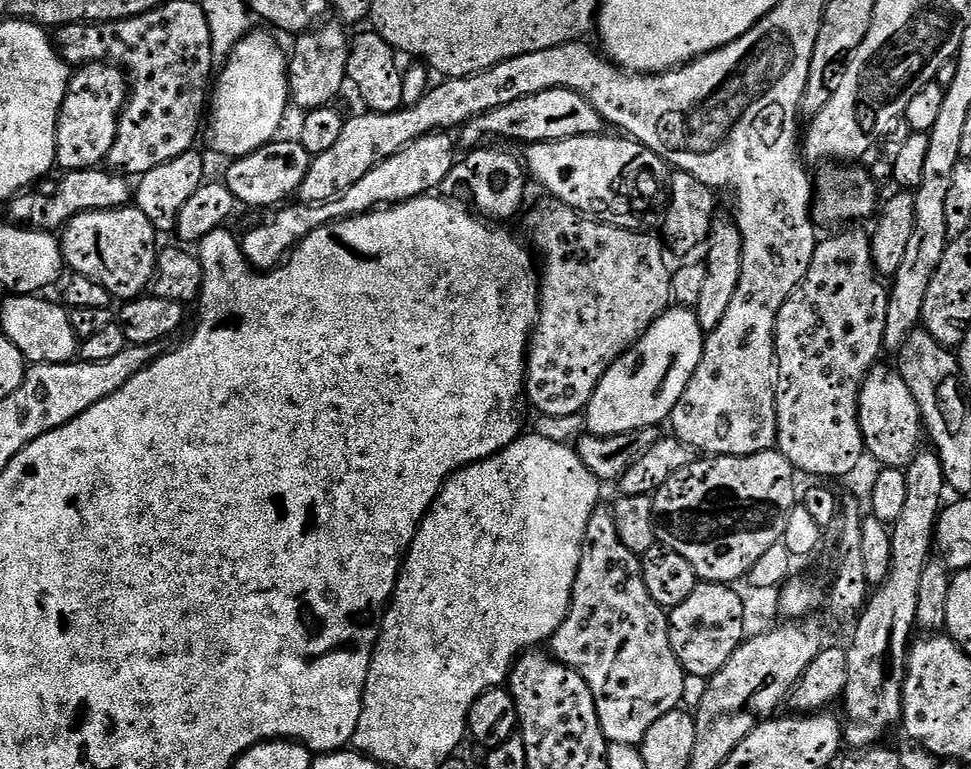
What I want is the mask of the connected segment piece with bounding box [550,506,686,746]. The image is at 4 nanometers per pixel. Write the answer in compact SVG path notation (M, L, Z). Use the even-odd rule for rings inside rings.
M596 507L594 514L590 514L590 522L586 522L584 549L574 578L572 607L562 626L558 626L552 635L550 651L556 659L569 664L574 671L582 674L582 678L586 678L596 699L600 725L609 744L638 746L643 742L646 730L650 730L662 714L675 712L681 707L686 673L674 650L670 650L668 612L650 598L650 590L646 590L646 582L642 582L640 557L635 556L629 547L622 546L611 507Z

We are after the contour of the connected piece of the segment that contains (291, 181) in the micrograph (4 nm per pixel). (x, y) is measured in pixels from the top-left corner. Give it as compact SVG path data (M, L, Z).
M272 139L260 149L254 150L253 153L233 159L228 164L230 166L225 170L222 180L241 205L249 204L252 208L273 207L272 209L275 209L291 201L299 193L302 178L306 178L313 156L301 146L299 139L282 139Z

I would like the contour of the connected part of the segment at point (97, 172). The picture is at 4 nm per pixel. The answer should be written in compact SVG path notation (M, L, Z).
M97 166L86 170L64 172L61 177L60 185L53 192L28 190L13 196L7 205L7 208L9 207L7 215L21 226L31 226L41 230L60 230L67 225L68 221L83 212L123 208L133 203L133 181L115 170L105 170Z

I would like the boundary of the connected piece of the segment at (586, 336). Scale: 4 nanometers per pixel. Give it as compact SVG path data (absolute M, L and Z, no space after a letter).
M544 198L544 201L542 201L541 204L538 205L537 208L534 209L533 212L529 214L528 224L530 227L532 227L532 240L534 243L536 243L537 249L535 248L535 251L538 253L538 256L539 256L538 251L540 251L541 257L539 256L539 259L542 261L542 275L540 277L540 313L538 313L536 316L536 323L532 329L530 343L528 346L528 371L524 378L524 390L526 393L527 403L531 405L531 407L533 404L533 406L536 407L537 410L540 411L541 414L544 416L553 416L553 418L556 420L564 420L567 418L567 416L578 415L579 412L581 415L581 413L583 413L585 409L587 409L588 403L590 402L590 398L594 394L594 390L598 386L598 382L606 374L606 370L610 370L610 366L612 365L612 363L614 363L617 360L617 358L620 357L621 354L623 354L623 352L627 352L628 349L631 348L633 344L635 344L638 337L642 335L642 333L645 332L649 328L649 326L652 325L655 322L655 320L659 318L659 316L661 316L662 313L668 311L670 305L673 303L673 299L672 299L673 269L671 267L668 268L668 260L666 257L664 257L665 245L663 243L661 243L662 245L660 245L659 242L656 241L654 237L647 236L647 234L644 233L647 231L637 230L634 228L619 228L618 226L614 226L613 224L607 224L606 222L602 222L601 220L597 220L593 217L583 216L581 212L579 212L578 210L574 210L570 206L566 206L560 200Z

